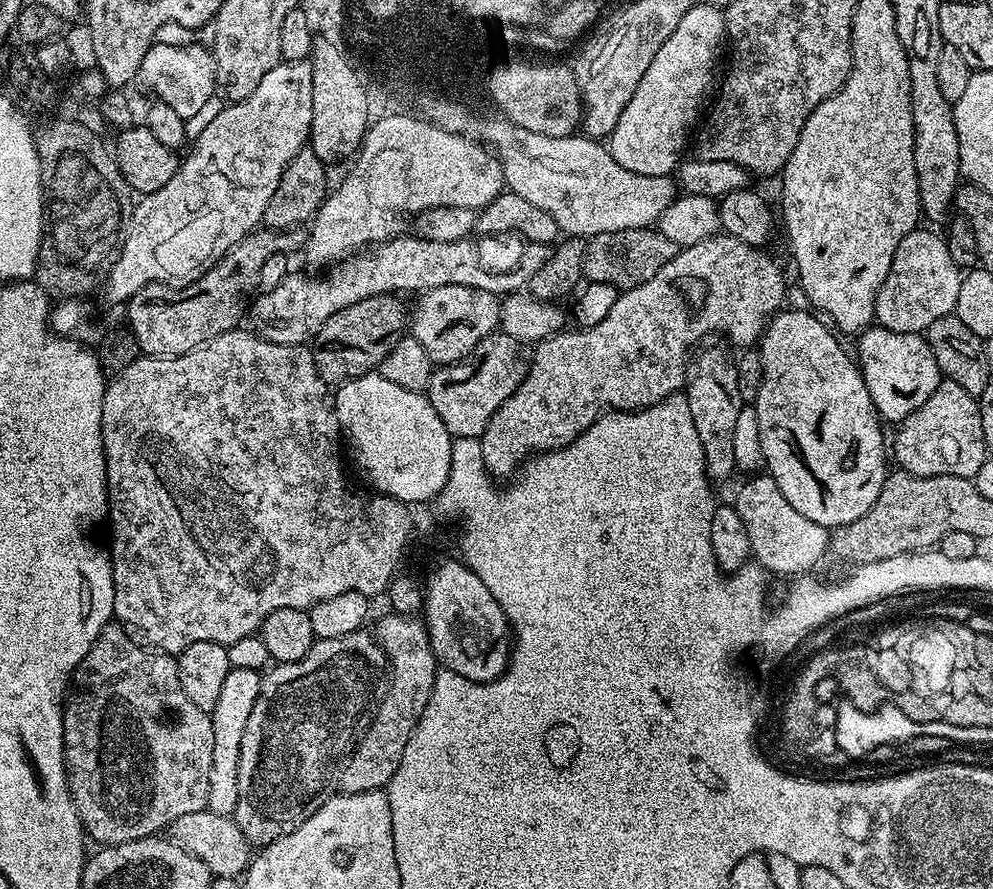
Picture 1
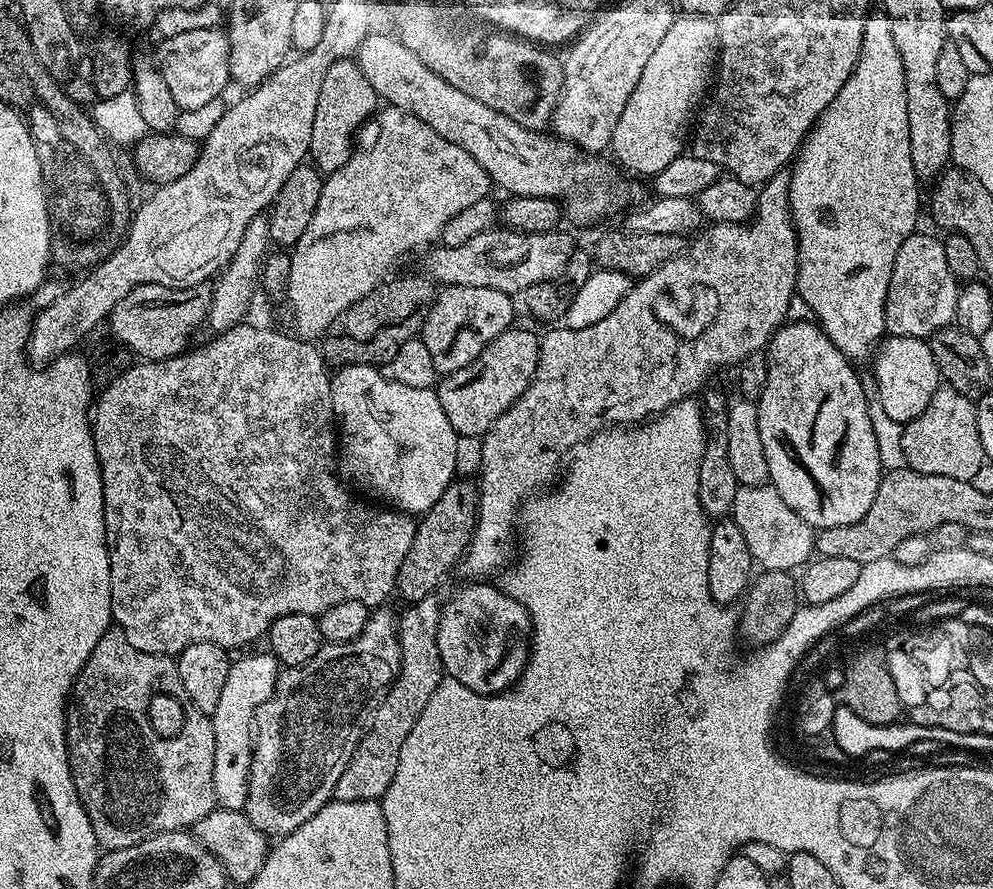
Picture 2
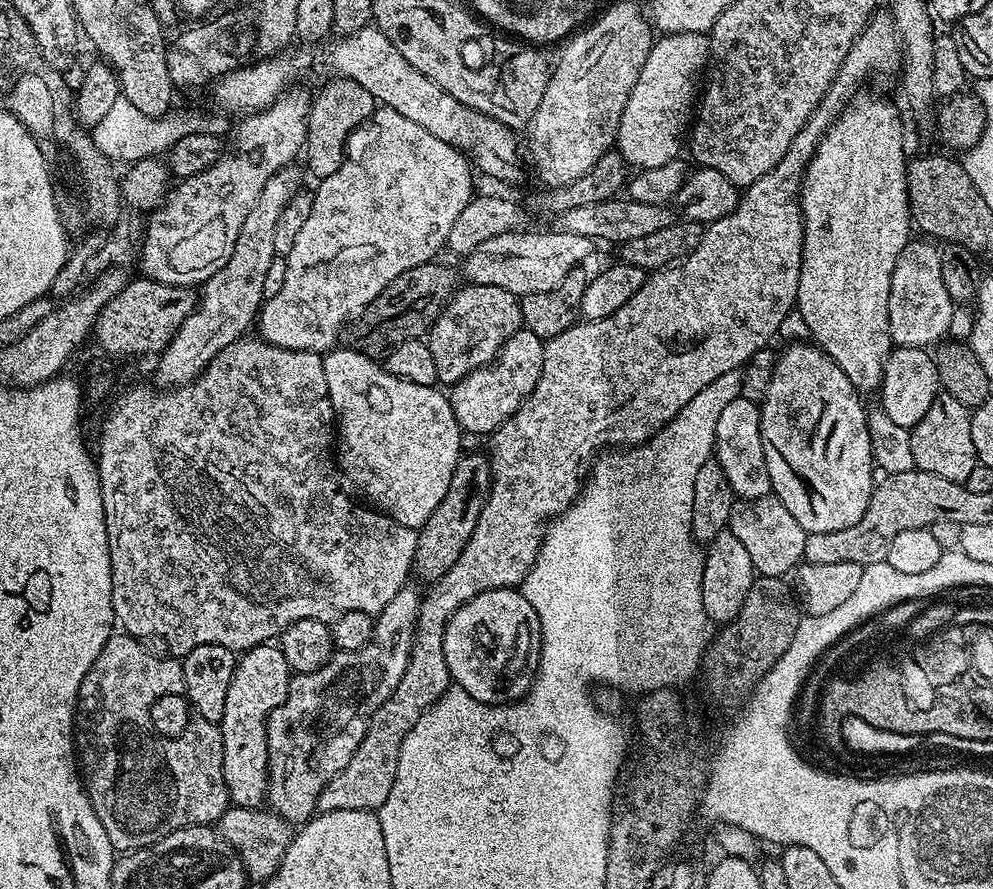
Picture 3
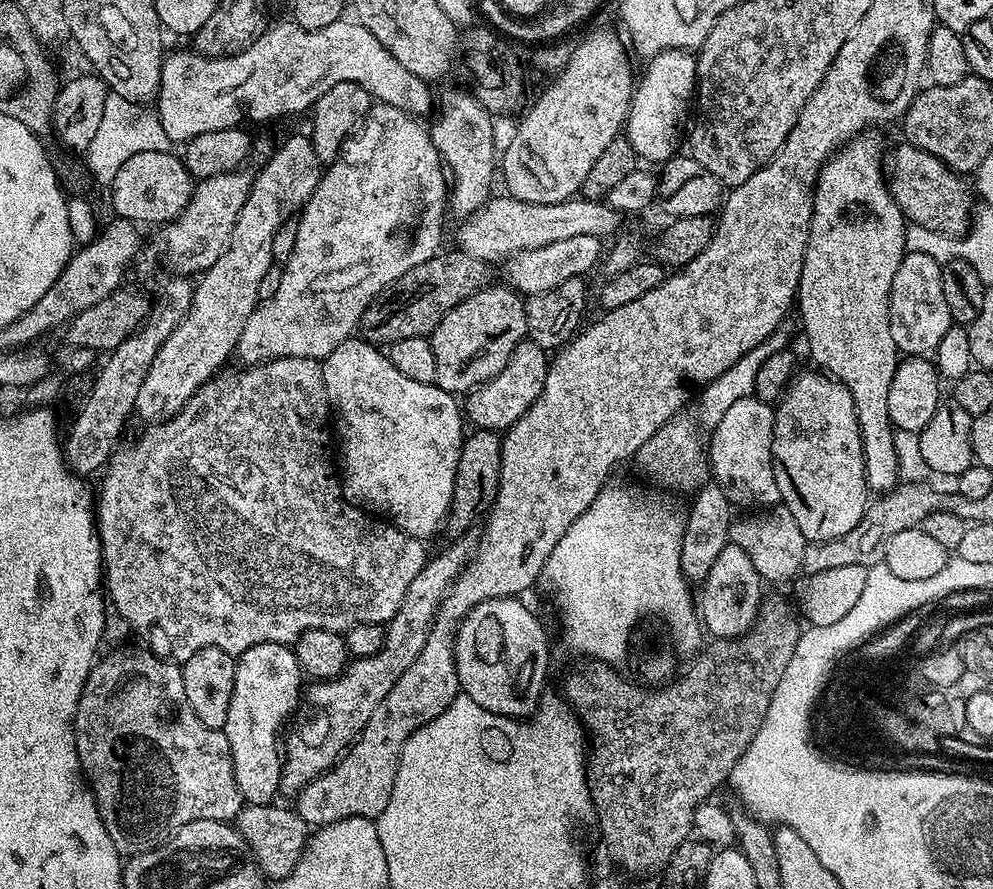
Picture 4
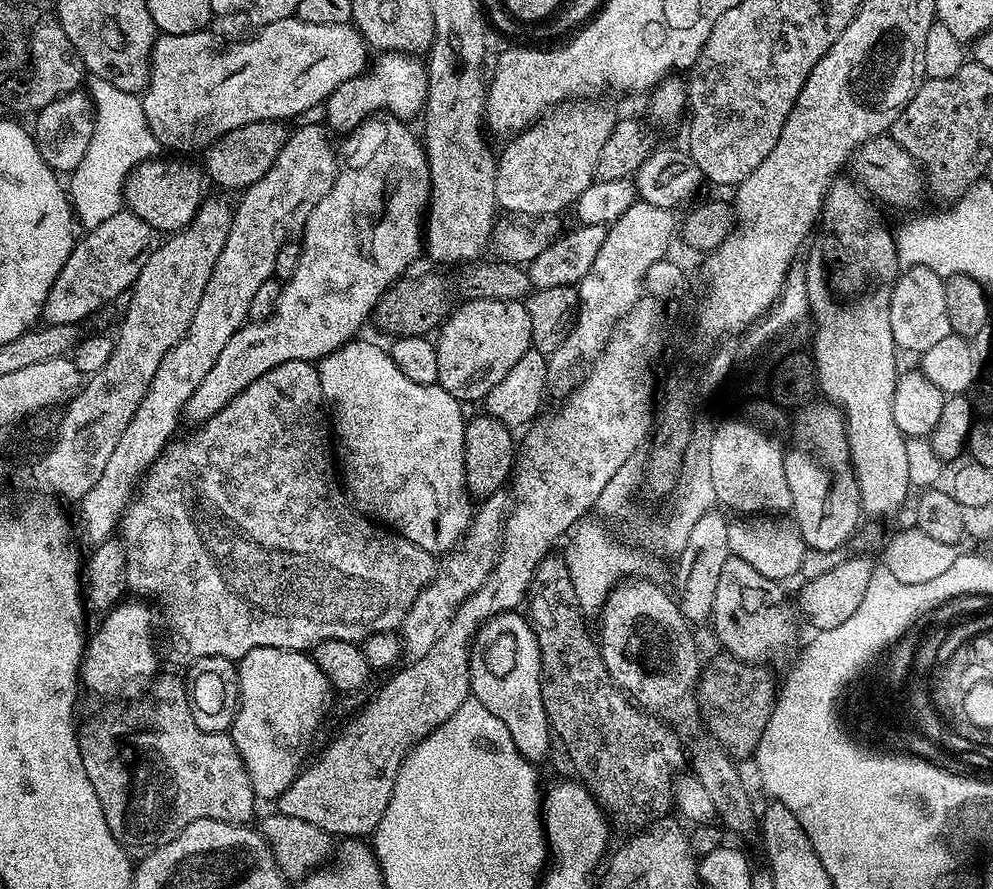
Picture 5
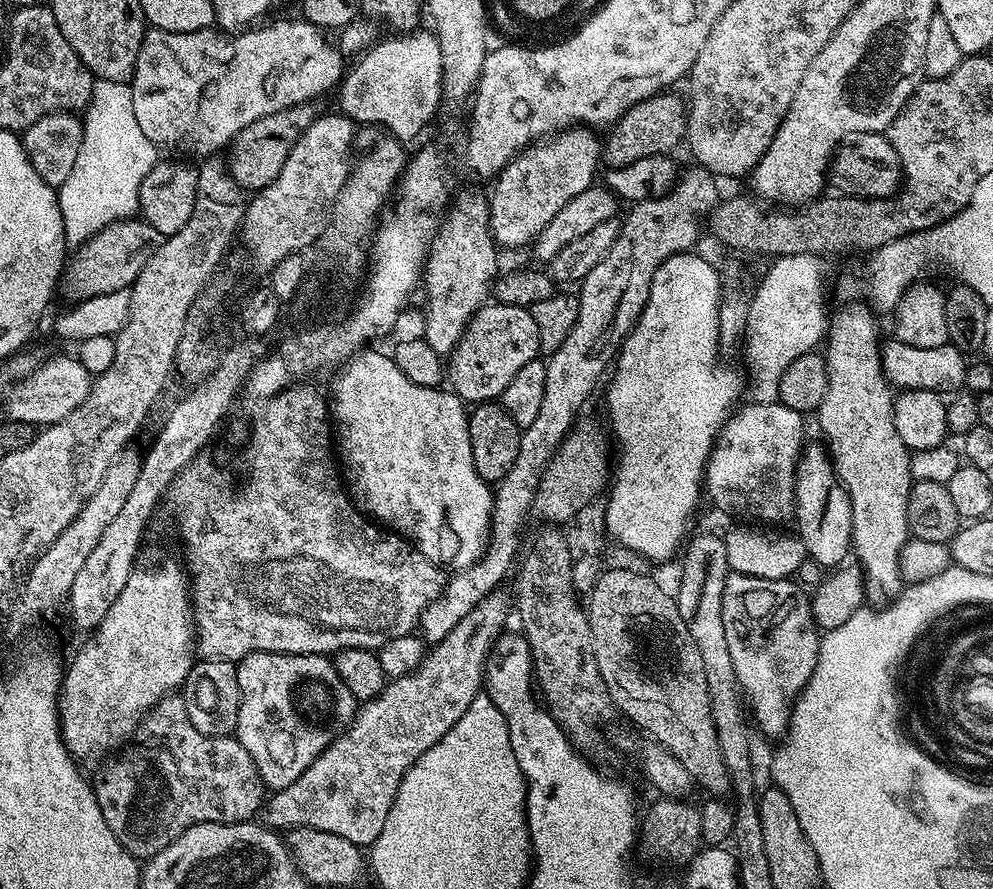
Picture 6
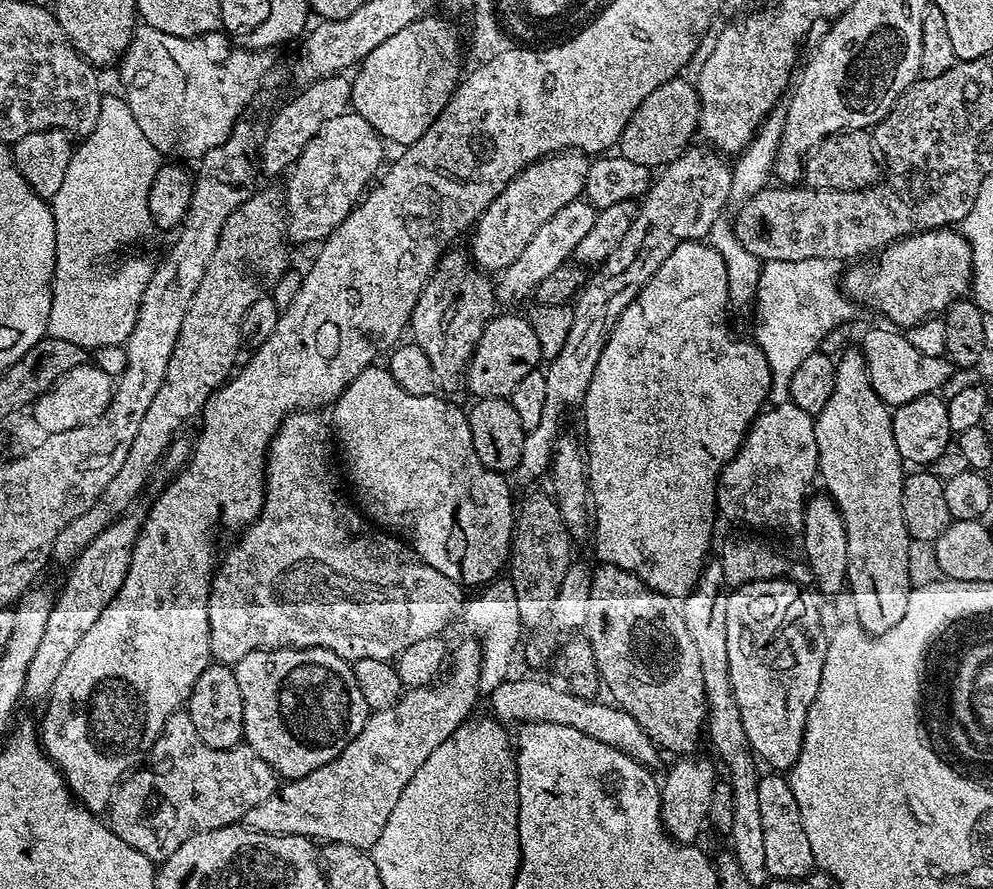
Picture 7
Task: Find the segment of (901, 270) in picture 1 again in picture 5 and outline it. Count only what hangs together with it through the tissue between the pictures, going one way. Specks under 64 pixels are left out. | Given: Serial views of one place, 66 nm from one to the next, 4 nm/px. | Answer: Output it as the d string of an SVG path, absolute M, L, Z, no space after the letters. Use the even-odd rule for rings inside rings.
M922 265L903 269L897 275L890 302L890 330L897 349L914 352L918 356L952 333L950 318L947 317L944 281L943 277Z

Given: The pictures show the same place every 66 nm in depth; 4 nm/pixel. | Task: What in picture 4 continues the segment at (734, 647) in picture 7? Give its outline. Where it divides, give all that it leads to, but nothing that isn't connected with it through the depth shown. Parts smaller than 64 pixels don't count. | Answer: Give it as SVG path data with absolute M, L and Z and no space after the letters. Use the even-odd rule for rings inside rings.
M729 543L718 554L714 566L710 566L710 574L698 588L698 615L703 627L708 628L716 638L735 638L744 636L756 622L760 612L762 581L758 570L754 570L754 562L746 558L745 552L737 544Z

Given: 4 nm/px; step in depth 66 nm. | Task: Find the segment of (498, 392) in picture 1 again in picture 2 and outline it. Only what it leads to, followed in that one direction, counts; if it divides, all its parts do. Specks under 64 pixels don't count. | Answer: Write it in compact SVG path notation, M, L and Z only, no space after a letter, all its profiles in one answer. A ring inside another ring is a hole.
M513 326L498 334L498 338L494 338L470 366L447 373L439 381L435 393L457 437L483 437L492 428L492 423L531 386L539 357L540 336L528 328Z

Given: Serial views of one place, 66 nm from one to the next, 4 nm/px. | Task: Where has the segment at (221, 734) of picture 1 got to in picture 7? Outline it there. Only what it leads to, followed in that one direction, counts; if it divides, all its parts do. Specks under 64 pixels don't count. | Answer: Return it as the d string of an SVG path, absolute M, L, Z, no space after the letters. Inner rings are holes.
M263 648L262 650L254 650L235 664L234 671L238 678L238 690L242 690L242 710L244 711L243 743L252 748L254 754L258 754L258 758L262 758L262 762L266 762L273 768L277 777L283 778L285 781L297 780L314 770L318 770L318 766L326 766L326 762L338 758L340 751L363 730L368 721L370 709L356 681L353 665L349 661L343 660L338 654L334 654L325 648Z

